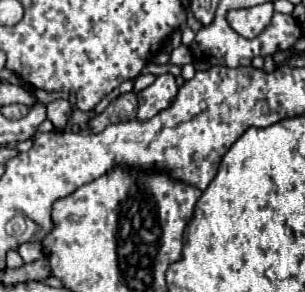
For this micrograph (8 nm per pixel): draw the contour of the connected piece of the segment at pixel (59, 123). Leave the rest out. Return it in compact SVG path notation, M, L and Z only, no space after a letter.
M53 100L47 104L47 120L55 126L55 130L63 130L73 114L73 106L69 100Z

